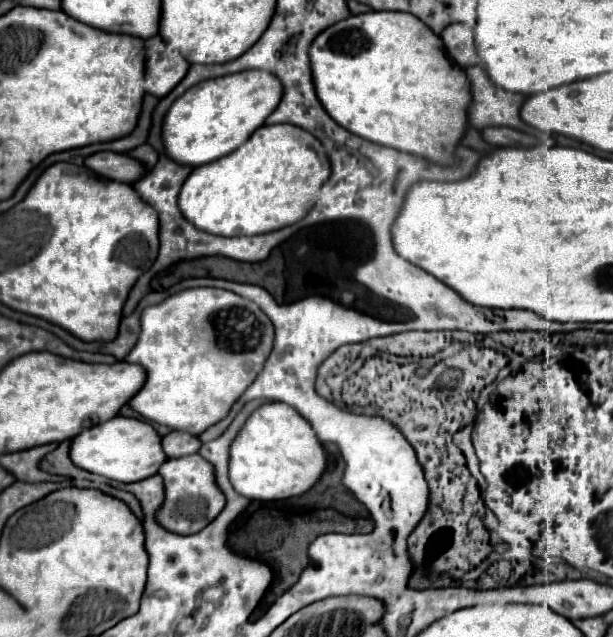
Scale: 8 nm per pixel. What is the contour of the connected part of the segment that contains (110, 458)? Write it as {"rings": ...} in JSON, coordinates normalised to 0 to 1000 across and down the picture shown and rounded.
{"rings":[[[188,653],[168,666],[135,675],[126,688],[119,688],[116,722],[135,738],[145,738],[194,757],[227,757],[243,747],[253,747],[263,728],[272,722],[263,691],[266,688],[256,681],[256,675],[243,662]]]}

